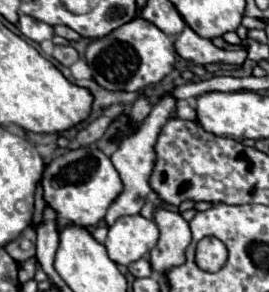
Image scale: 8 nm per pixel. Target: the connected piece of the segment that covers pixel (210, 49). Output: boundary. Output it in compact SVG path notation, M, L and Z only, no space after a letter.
M186 27L176 39L174 39L174 49L176 53L186 59L192 61L196 65L242 65L248 59L248 53L244 49L234 49L234 51L226 51L216 47L212 41L198 37L190 27Z

